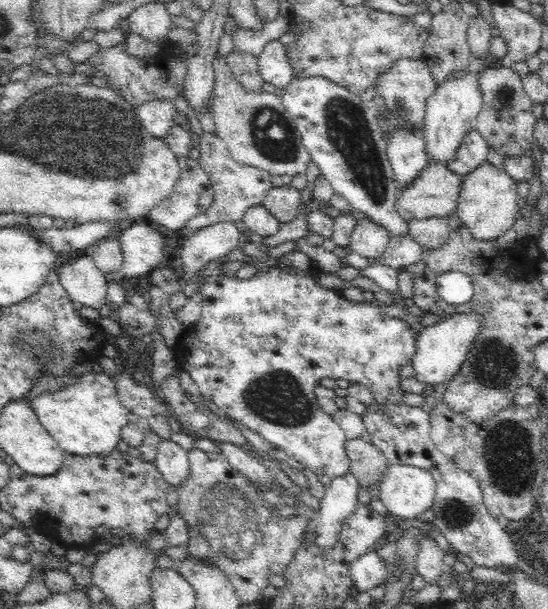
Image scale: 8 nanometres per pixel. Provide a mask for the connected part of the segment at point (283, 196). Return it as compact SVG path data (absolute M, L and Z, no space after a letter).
M292 186L272 187L263 198L261 205L277 217L281 223L287 223L297 217L299 211L300 190Z

